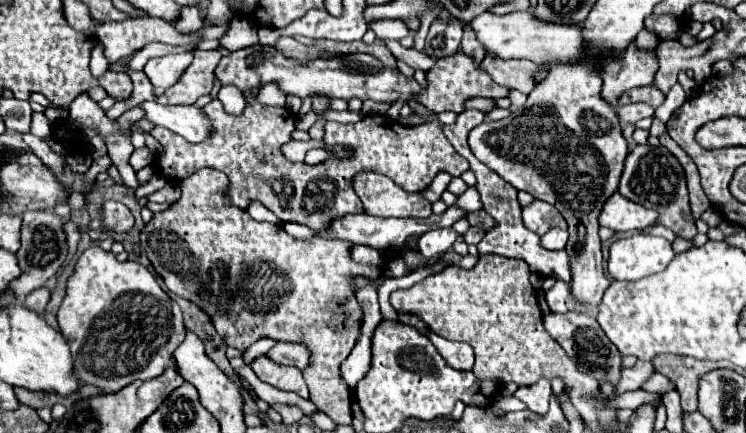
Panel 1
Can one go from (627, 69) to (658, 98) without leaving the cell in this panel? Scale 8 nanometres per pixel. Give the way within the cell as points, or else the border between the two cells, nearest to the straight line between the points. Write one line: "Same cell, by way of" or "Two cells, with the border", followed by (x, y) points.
Two cells, with the border (620, 106), (619, 101), (621, 100), (621, 96), (623, 93), (626, 93), (627, 91), (630, 91), (635, 87), (651, 85)

